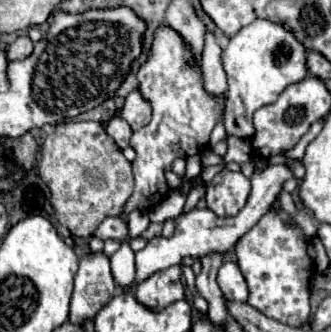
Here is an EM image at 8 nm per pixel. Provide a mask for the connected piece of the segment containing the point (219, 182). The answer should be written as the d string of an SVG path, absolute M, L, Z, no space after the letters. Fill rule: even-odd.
M222 170L214 176L206 190L206 206L220 218L238 214L250 194L250 180L242 172Z

